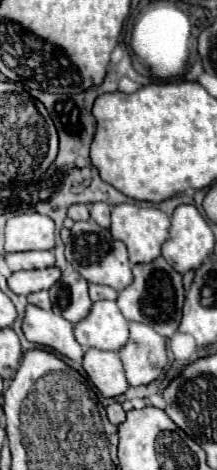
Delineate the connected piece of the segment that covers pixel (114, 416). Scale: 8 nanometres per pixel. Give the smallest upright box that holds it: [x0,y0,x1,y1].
[107,402,125,426]

